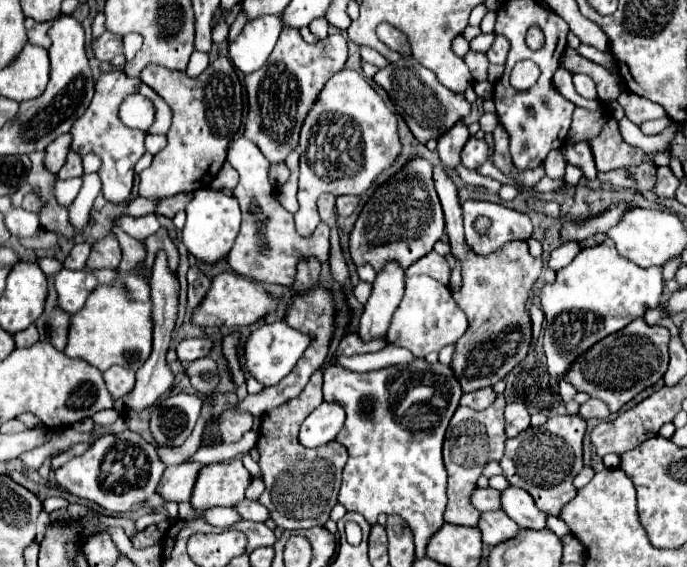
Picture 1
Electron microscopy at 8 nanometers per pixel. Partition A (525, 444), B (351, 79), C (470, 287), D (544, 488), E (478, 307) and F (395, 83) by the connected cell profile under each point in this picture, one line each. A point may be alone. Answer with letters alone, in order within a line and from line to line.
A D
B
C E
F

